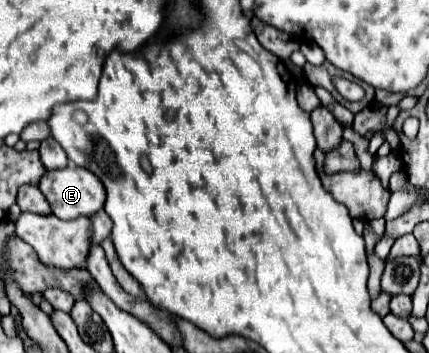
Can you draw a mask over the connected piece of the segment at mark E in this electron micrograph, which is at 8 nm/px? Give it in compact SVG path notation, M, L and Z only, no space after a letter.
M69 164L63 170L51 170L51 172L47 172L41 178L39 188L41 188L43 196L47 198L53 214L57 218L61 218L61 220L73 220L77 216L91 216L97 210L101 210L103 204L105 204L105 188L99 182L99 178L93 172L89 172L85 168L79 168L75 164Z

